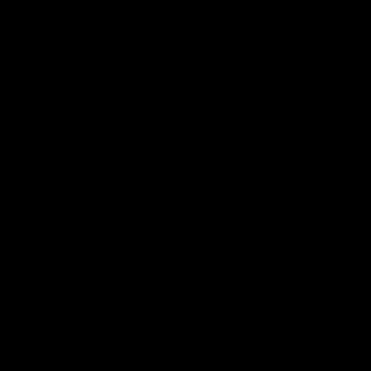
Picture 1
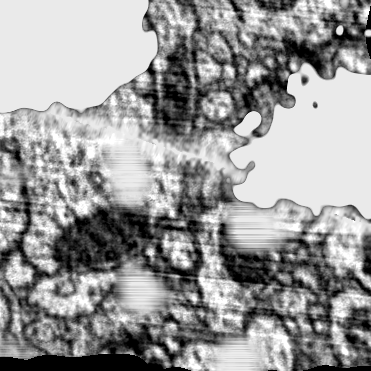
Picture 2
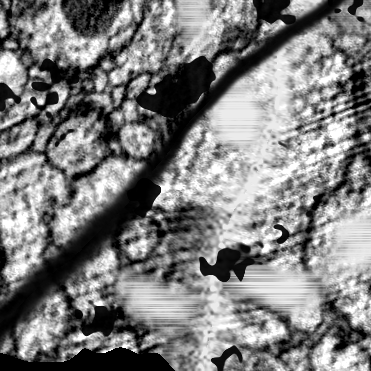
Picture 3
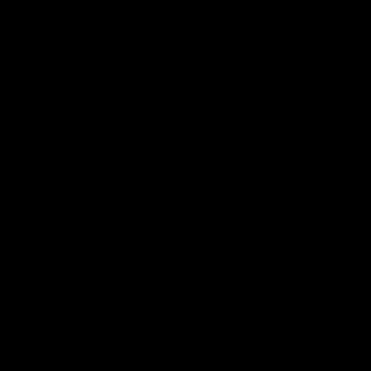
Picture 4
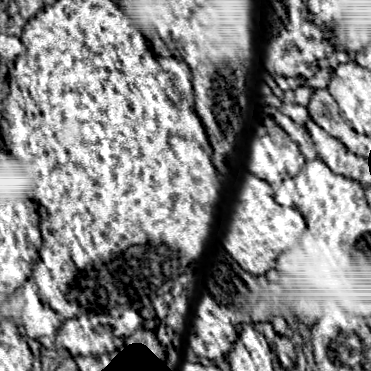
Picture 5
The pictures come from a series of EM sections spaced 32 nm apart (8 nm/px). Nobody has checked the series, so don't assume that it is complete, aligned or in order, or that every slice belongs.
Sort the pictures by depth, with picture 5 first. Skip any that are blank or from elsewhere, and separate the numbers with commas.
5, 3, 2

